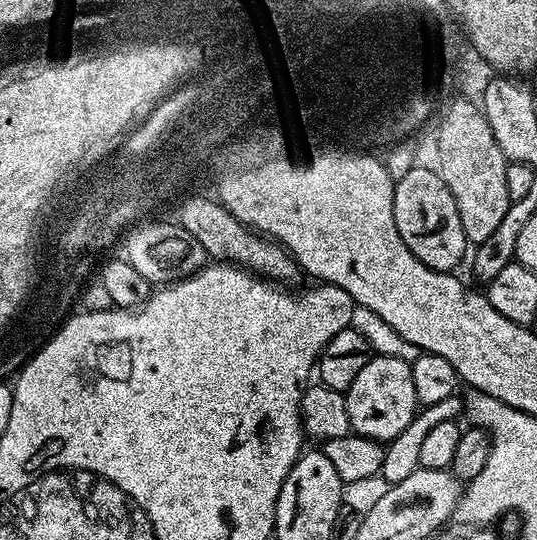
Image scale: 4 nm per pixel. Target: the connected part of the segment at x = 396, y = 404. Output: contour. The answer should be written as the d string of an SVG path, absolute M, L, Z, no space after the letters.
M370 356L367 367L355 375L355 383L344 394L350 430L378 443L393 441L419 412L415 385L411 383L411 364L398 357Z

